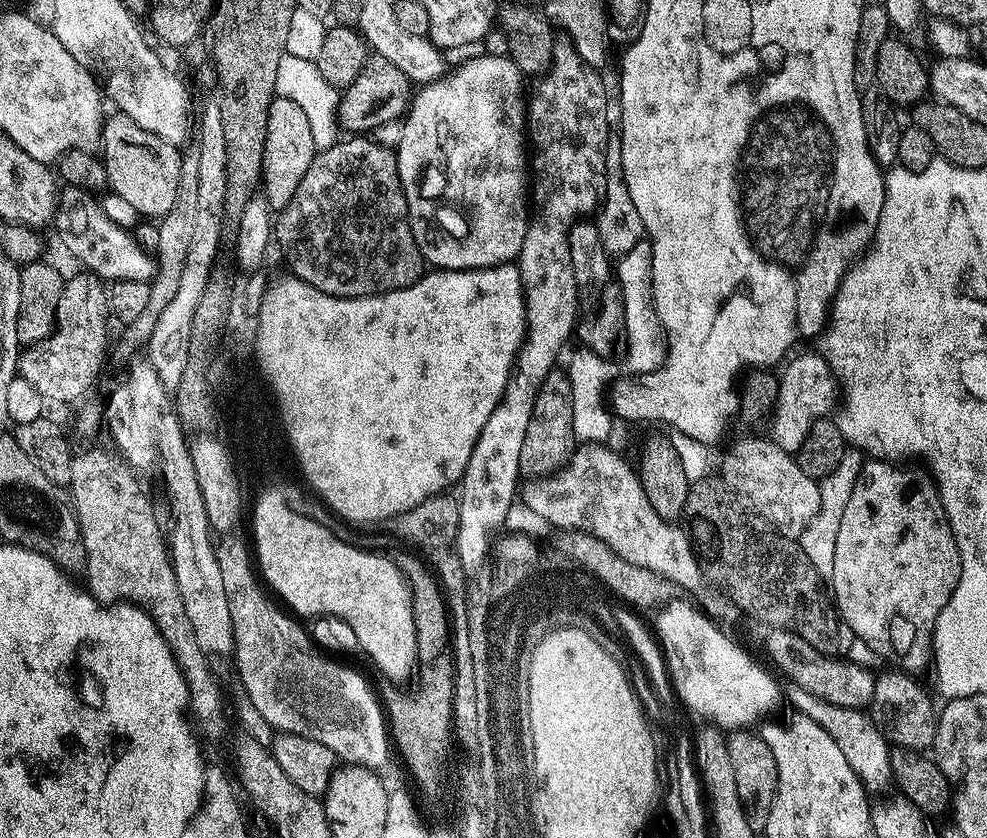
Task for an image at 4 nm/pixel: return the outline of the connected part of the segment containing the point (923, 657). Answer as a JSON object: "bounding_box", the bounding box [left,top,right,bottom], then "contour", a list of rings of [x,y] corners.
{"bounding_box":[830,458,960,674],"contour":[[[872,458],[861,466],[838,525],[830,596],[839,619],[874,655],[909,674],[920,674],[930,664],[932,631],[938,614],[942,614],[942,606],[950,602],[954,586],[958,586],[960,551],[935,479],[927,471],[907,472],[896,464]]]}

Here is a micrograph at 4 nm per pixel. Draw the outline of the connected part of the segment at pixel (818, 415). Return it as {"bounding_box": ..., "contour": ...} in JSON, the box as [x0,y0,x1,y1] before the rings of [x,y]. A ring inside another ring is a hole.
{"bounding_box":[770,350,838,454],"contour":[[[812,350],[802,353],[801,356],[795,356],[793,355],[783,365],[784,373],[782,371],[779,373],[780,393],[776,399],[775,413],[770,420],[771,439],[778,447],[791,454],[796,453],[802,446],[810,426],[814,426],[814,422],[831,417],[832,407],[835,404],[837,407],[838,404],[837,373],[825,362],[819,351]]]}

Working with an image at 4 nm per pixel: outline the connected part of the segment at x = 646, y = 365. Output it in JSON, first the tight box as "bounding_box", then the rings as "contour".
{"bounding_box":[614,243,666,374],"contour":[[[643,243],[637,244],[615,261],[614,280],[618,285],[620,301],[624,304],[622,332],[626,340],[628,336],[629,342],[633,344],[624,364],[632,374],[653,372],[664,362],[666,344],[661,339],[660,319],[656,317],[656,308],[652,304],[652,258],[649,249]]]}

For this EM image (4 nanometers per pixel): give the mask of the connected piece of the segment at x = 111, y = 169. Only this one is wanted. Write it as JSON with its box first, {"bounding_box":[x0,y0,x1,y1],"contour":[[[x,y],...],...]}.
{"bounding_box":[98,115,181,217],"contour":[[[115,115],[105,119],[98,145],[108,179],[107,187],[118,194],[118,198],[130,202],[141,217],[165,216],[170,206],[174,206],[174,198],[178,198],[181,153],[176,153],[179,152],[177,145],[158,138],[158,134],[150,134],[150,130],[142,130],[142,126],[129,116]]]}

